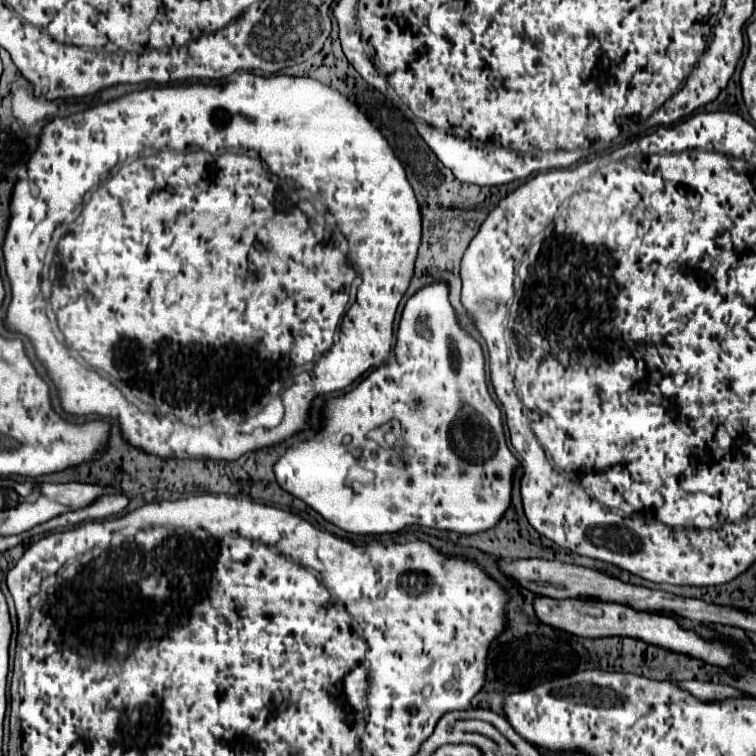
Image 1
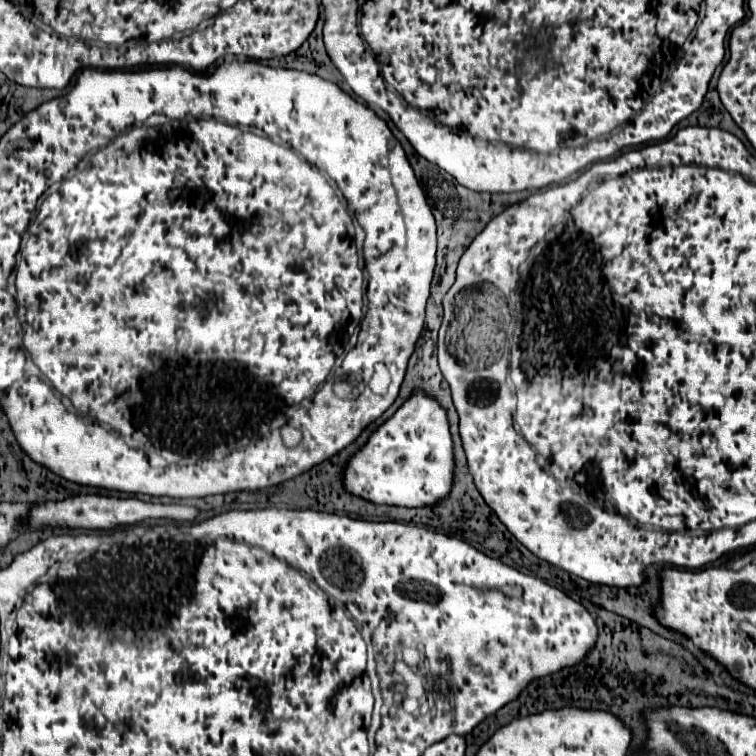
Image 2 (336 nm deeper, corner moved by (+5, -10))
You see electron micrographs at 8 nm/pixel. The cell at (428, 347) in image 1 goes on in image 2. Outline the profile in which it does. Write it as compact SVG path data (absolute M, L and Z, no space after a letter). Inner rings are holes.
M415 390L413 396L383 426L379 426L371 434L369 442L349 460L345 470L345 488L351 494L365 498L373 504L419 508L419 506L433 506L439 498L445 498L451 488L451 476L453 476L453 442L445 410L425 392Z

